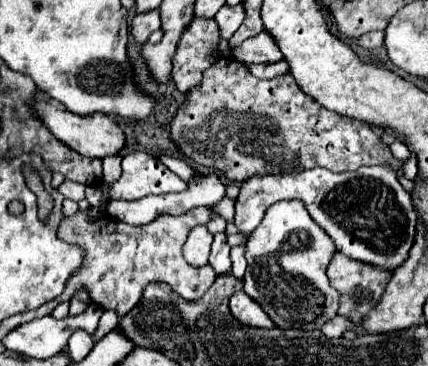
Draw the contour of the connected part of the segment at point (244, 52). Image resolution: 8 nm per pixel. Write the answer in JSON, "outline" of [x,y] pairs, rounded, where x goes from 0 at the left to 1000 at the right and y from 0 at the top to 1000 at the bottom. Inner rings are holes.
{"outline":[[[614,82],[610,93],[577,104],[563,126],[544,131],[540,158],[572,175],[638,175],[661,164],[661,142],[643,120],[643,104]]]}

